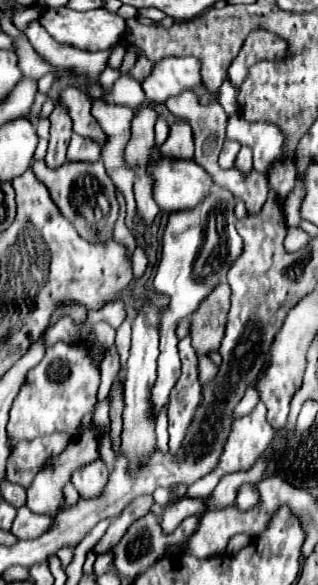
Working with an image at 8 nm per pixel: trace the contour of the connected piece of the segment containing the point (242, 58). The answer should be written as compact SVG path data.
M256 30L252 36L248 36L242 50L238 52L234 62L230 64L228 78L234 86L240 88L240 84L248 76L248 68L252 64L262 62L262 60L278 62L286 56L288 56L288 42L286 40L279 38L276 34L270 34L266 30Z

